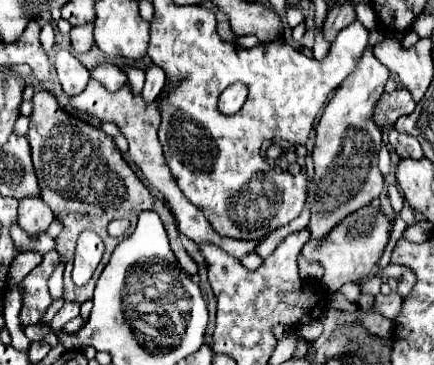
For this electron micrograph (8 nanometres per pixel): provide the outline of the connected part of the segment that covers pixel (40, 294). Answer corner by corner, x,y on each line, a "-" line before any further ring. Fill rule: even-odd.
47,253
43,255
41,265
37,265
23,281
23,307
19,313
21,325
27,327
31,323
39,323
45,309
51,303
51,293
47,289
47,281
51,277
51,273
57,269
59,265
59,255
57,253

